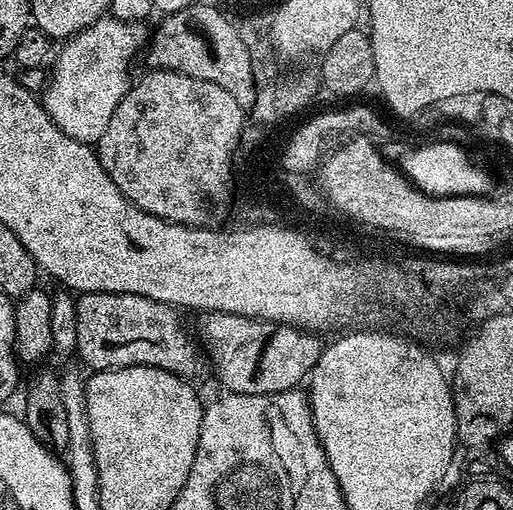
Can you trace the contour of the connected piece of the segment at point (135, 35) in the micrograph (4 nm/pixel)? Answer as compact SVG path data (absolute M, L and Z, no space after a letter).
M111 17L94 21L86 29L63 44L64 47L55 56L51 64L52 75L47 76L42 91L42 102L46 113L70 137L78 141L95 145L100 142L114 109L128 92L130 78L128 70L132 67L132 58L141 54L142 48L150 38L150 31L144 23L123 23Z

